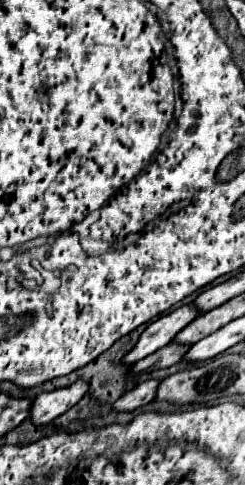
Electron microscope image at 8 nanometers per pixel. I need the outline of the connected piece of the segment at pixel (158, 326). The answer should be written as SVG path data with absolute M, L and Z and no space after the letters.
M182 305L178 307L176 311L172 313L166 313L162 317L158 317L156 321L152 321L144 331L142 335L138 337L136 345L132 351L128 351L124 357L122 357L122 365L132 365L140 359L144 359L146 355L158 351L160 347L168 345L174 335L184 329L192 319L196 319L196 309L192 305Z

